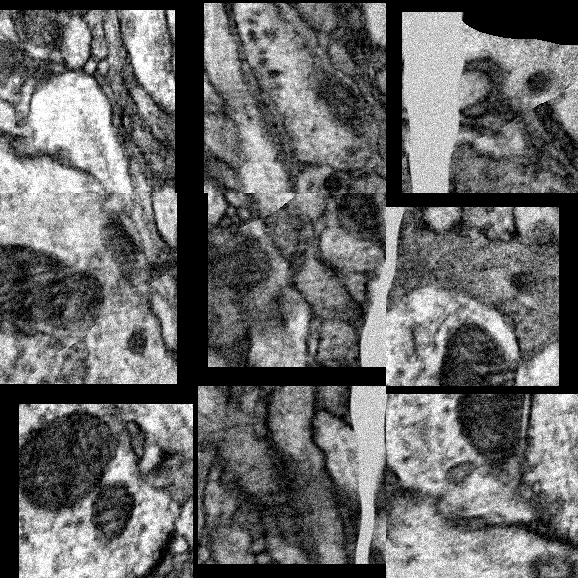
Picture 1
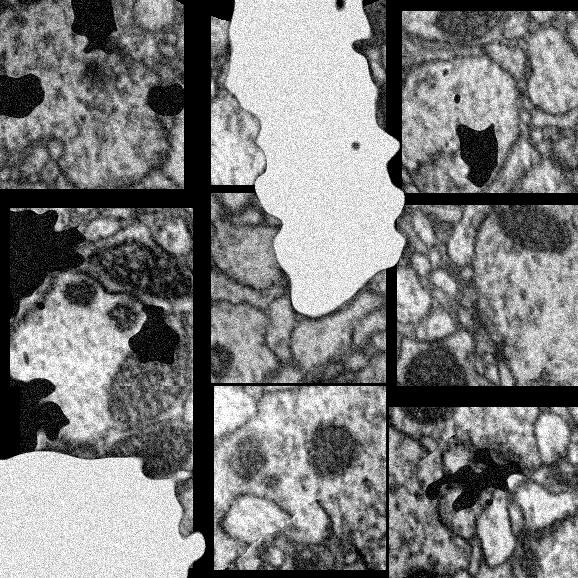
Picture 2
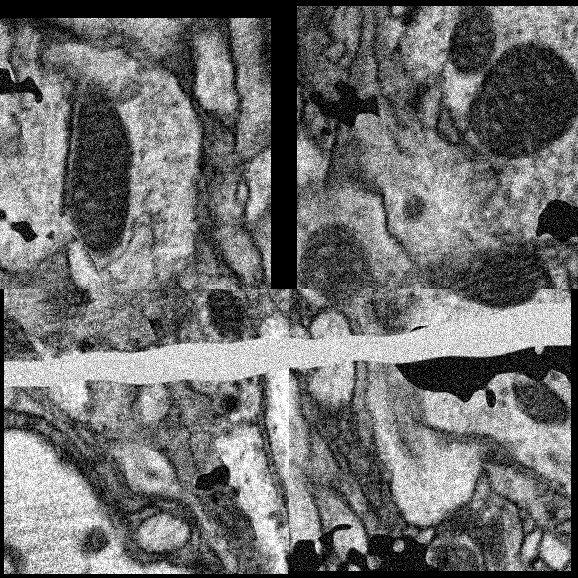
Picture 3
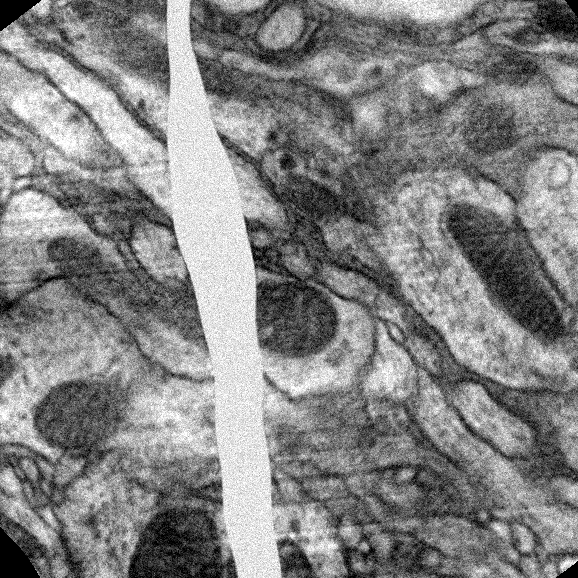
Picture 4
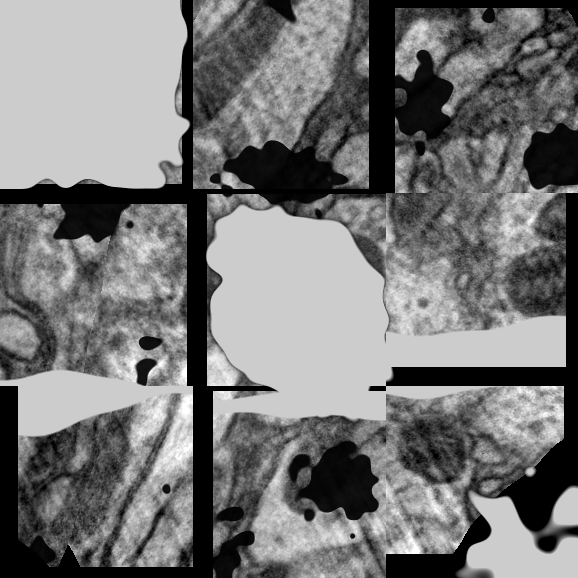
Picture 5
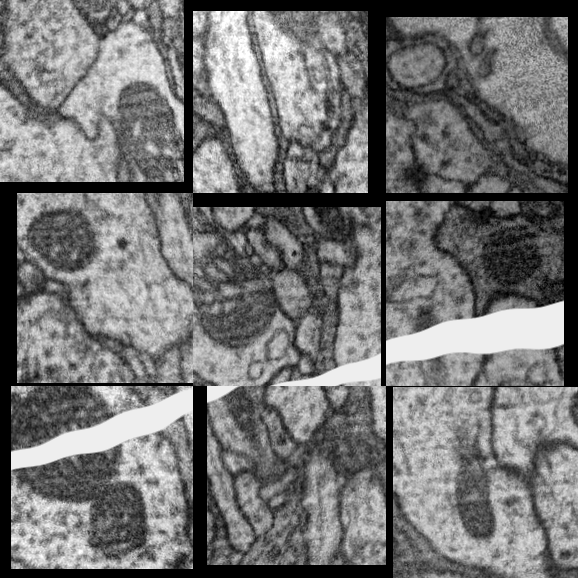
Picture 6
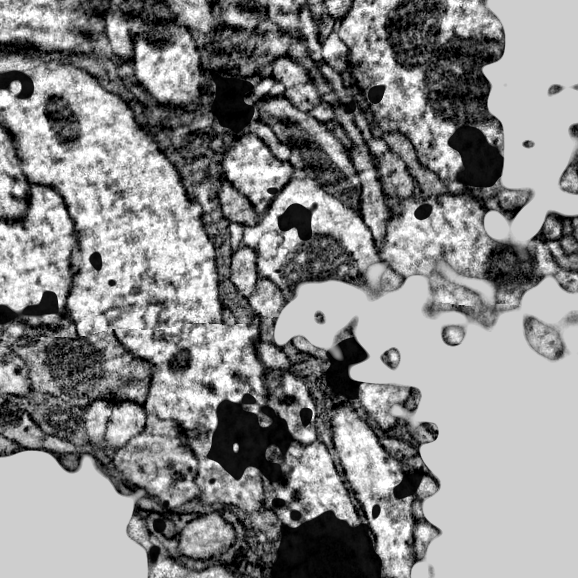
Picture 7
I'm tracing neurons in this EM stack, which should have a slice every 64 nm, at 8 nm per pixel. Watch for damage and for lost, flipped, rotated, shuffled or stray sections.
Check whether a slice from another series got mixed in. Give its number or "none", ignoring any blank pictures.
2

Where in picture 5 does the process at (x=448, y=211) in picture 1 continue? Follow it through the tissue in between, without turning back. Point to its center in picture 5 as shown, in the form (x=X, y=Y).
(x=89, y=247)

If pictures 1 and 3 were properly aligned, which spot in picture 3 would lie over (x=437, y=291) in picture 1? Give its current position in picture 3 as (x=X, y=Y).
(x=126, y=281)

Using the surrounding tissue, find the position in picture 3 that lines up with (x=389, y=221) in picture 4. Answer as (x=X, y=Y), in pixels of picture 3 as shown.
(x=163, y=281)

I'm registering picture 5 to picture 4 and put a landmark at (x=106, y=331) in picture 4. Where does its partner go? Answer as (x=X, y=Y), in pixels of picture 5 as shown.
(x=377, y=452)

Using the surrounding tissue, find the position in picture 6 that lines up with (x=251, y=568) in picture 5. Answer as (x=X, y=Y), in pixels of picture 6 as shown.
(x=121, y=12)

